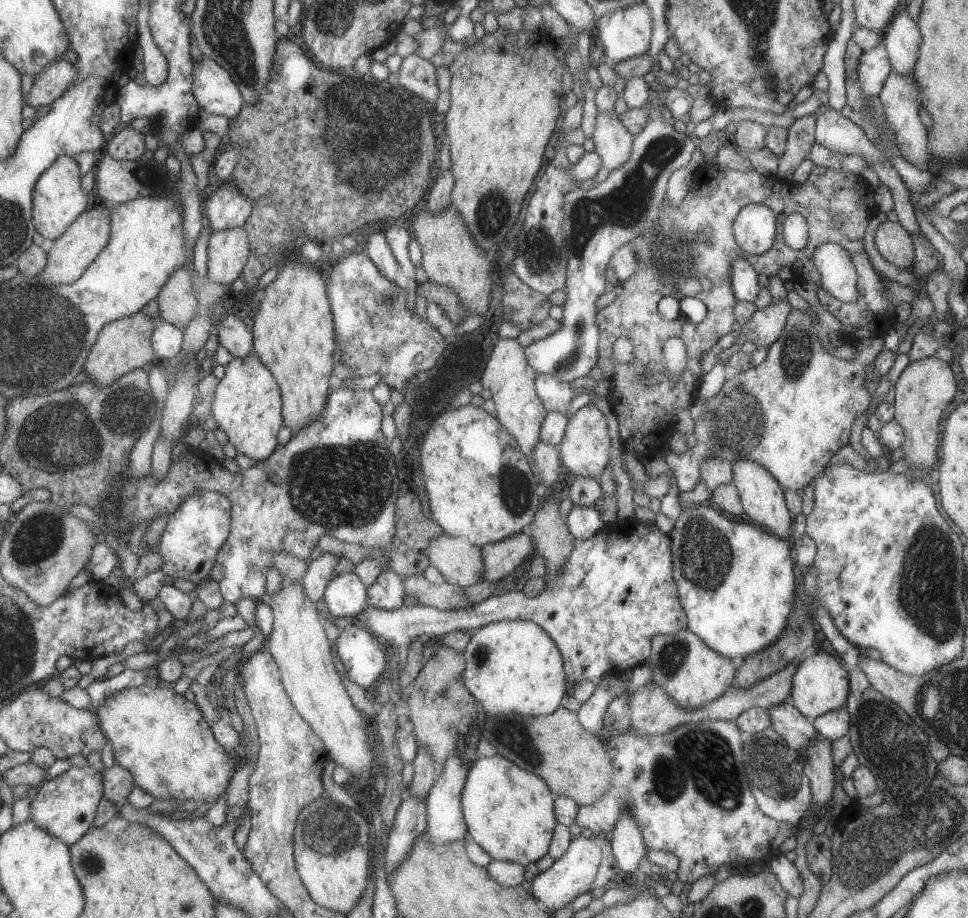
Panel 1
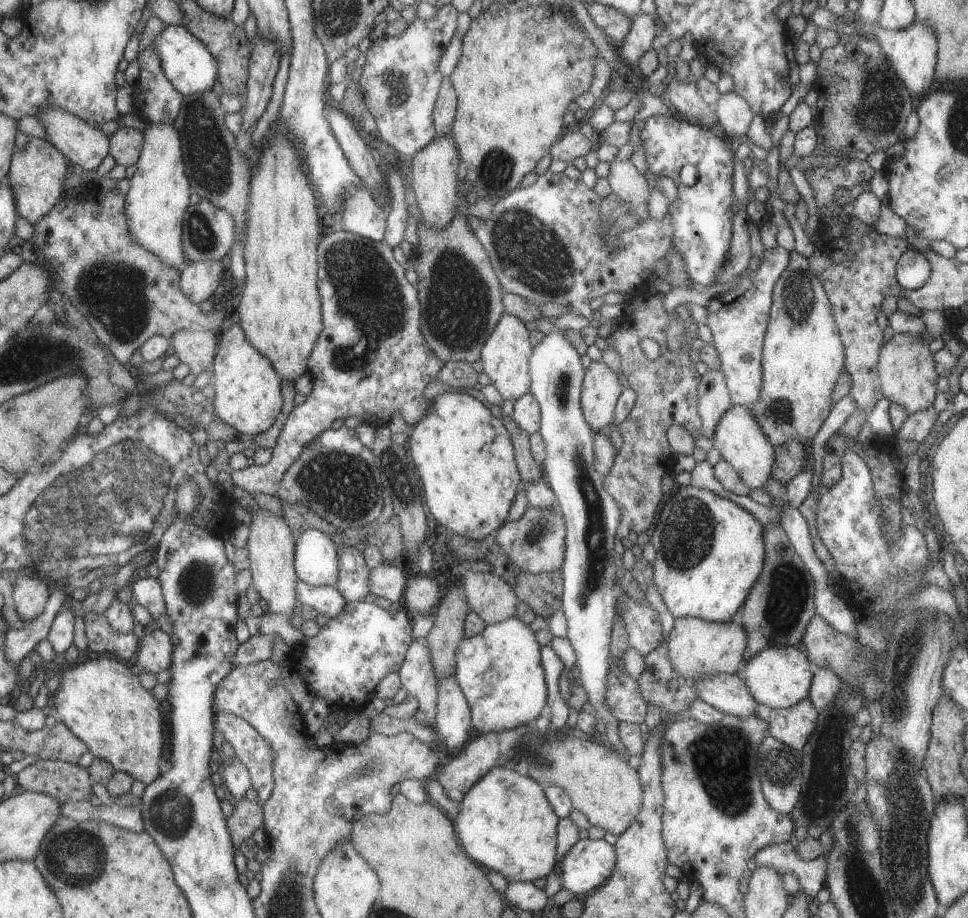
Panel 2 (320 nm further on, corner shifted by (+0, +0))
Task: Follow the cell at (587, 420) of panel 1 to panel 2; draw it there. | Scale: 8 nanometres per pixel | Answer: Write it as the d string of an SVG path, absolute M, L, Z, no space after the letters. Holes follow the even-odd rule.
M586 361L580 390L580 407L593 432L597 433L613 420L617 396L623 390L619 376L599 361Z

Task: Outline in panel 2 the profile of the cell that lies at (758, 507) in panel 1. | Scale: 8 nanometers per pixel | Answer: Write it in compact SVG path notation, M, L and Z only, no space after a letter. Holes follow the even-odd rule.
M732 404L714 425L711 440L714 448L719 451L720 458L730 464L750 490L764 485L771 475L774 446L757 424L753 413L745 405Z

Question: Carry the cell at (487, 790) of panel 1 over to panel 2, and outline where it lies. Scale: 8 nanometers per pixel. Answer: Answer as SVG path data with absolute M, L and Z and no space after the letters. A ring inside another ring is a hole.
M510 766L493 767L471 786L459 804L459 812L454 822L459 846L485 871L498 872L507 883L533 882L552 871L556 862L555 825L558 818L547 802L540 784L534 779L511 770Z

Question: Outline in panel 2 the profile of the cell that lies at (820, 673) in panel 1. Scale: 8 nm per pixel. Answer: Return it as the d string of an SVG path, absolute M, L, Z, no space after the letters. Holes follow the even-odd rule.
M800 646L767 647L743 664L743 679L747 692L759 708L789 708L808 696L811 680L811 663Z

